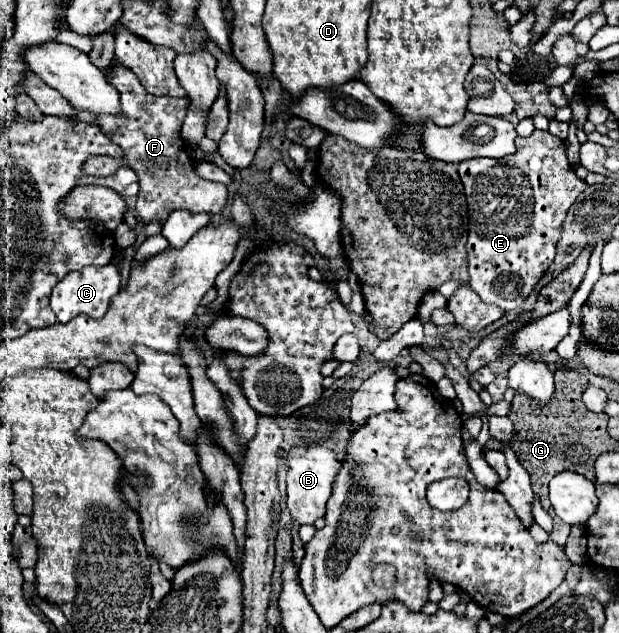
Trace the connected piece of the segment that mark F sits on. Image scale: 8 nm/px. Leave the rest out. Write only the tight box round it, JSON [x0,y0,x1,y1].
[98,60,228,222]

